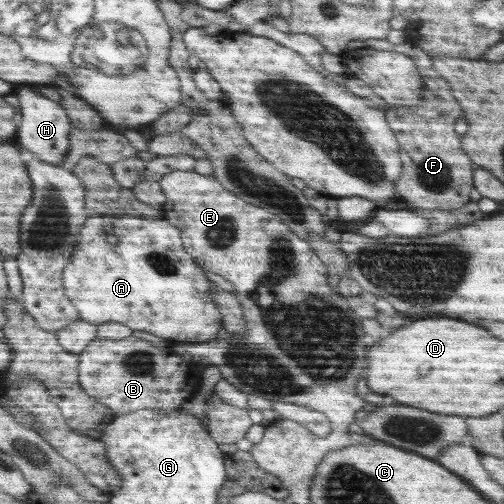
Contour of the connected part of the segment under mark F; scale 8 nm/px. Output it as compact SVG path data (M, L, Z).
M368 38L364 47L382 52L398 52L414 61L423 78L422 104L416 106L390 106L386 110L388 126L394 130L399 142L402 163L400 178L394 188L402 202L408 206L427 209L457 209L470 201L469 192L473 187L474 164L461 147L458 133L454 131L456 122L463 118L459 102L452 96L449 84L432 68L431 58L418 45L410 42L392 44L386 39Z

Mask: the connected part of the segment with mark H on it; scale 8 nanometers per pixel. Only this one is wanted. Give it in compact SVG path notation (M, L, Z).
M16 85L14 90L21 106L21 116L18 122L16 137L21 144L20 148L26 148L34 153L34 159L50 164L62 164L64 155L69 147L68 133L73 129L64 107L57 102L44 97L31 89L30 85Z

